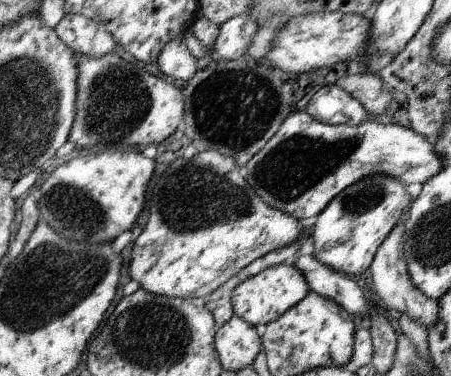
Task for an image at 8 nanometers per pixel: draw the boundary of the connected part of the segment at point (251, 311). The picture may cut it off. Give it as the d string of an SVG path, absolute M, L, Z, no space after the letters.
M285 261L279 265L268 267L255 277L240 283L232 291L232 308L235 316L239 316L254 326L264 327L303 301L309 292L310 287L302 271L297 269L292 261Z

